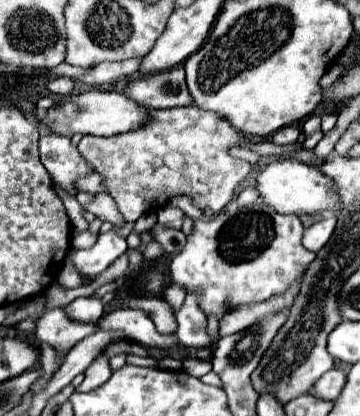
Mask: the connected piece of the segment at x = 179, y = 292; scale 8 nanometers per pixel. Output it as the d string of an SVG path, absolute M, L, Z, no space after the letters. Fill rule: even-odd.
M169 284L169 288L165 290L165 300L173 306L173 310L179 310L179 306L183 304L183 298L185 298L185 286L179 286L179 284Z

